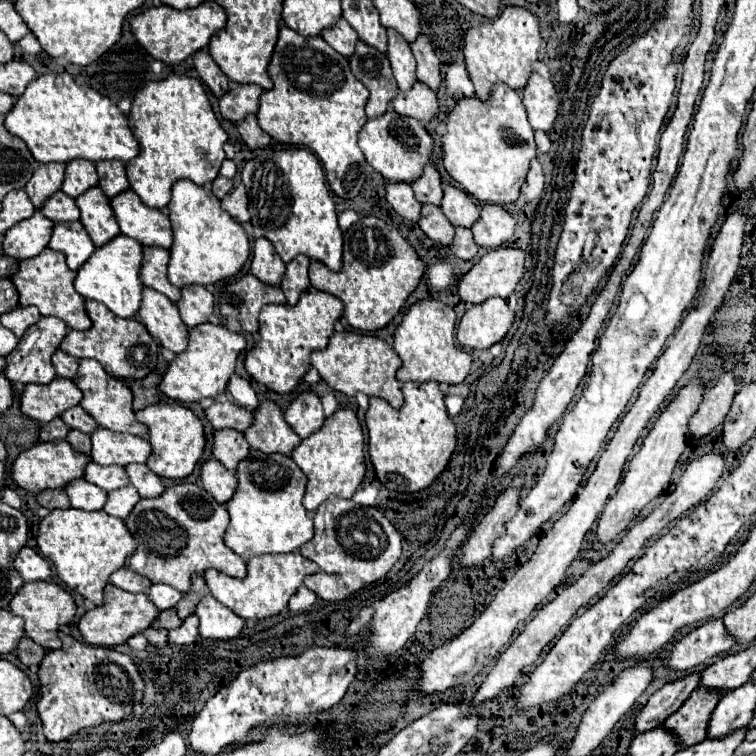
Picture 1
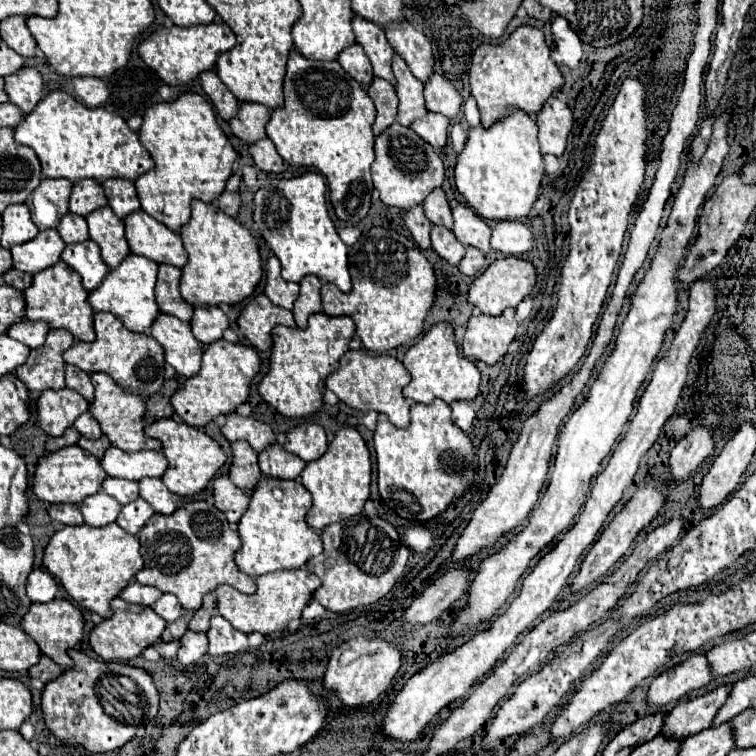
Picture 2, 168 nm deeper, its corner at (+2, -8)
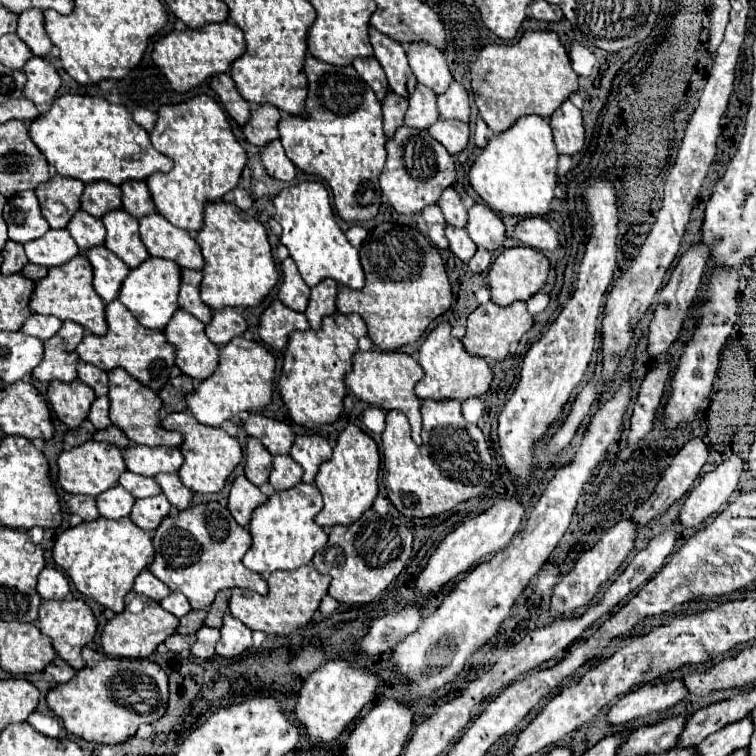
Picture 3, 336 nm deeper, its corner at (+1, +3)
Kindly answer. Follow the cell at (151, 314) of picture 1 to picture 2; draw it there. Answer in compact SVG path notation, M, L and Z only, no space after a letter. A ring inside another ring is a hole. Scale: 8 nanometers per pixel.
M160 314L150 328L152 336L162 344L166 362L184 378L196 376L202 366L202 344L194 340L190 324L174 316Z

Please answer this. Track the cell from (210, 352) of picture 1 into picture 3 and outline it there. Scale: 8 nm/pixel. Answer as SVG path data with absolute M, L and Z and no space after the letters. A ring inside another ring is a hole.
M235 337L227 345L219 347L219 361L213 375L203 379L191 393L187 393L187 409L191 415L195 415L197 421L219 427L231 415L269 405L273 391L273 375L275 359L269 349L257 341Z

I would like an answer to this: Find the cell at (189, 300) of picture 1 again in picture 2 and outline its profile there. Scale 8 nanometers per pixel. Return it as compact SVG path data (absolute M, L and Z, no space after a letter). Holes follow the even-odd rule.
M196 306L194 318L190 322L194 336L204 344L212 344L214 340L220 340L224 330L228 328L228 318L220 308L212 306Z

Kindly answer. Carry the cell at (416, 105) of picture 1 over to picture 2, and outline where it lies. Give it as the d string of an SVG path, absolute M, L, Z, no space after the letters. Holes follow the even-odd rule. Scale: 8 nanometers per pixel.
M428 112L424 118L418 118L410 128L420 138L430 142L436 150L442 150L448 144L448 126L450 126L450 120L446 116Z

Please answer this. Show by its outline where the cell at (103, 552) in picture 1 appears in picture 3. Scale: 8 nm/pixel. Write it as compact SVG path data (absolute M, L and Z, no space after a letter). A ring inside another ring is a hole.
M129 517L79 523L65 529L53 545L53 561L71 577L79 593L95 599L113 613L123 611L125 595L133 589L133 581L141 569L153 561L153 543L147 531L139 529Z

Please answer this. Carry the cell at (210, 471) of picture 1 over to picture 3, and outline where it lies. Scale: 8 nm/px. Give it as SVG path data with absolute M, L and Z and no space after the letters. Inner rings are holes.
M239 475L233 483L231 483L231 491L229 491L229 511L235 517L235 521L243 527L249 525L251 519L251 511L261 505L267 499L267 495L263 495L259 491L259 487L255 487L251 481L247 481L245 475Z

